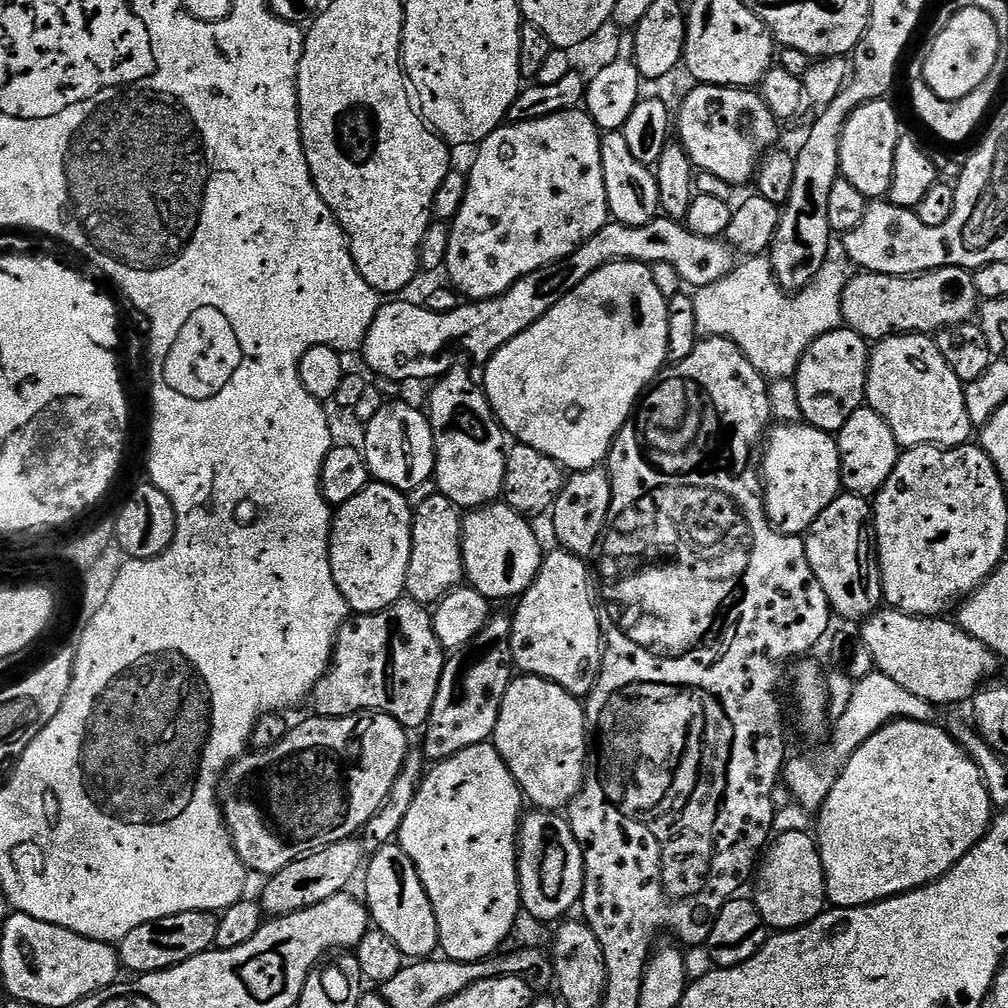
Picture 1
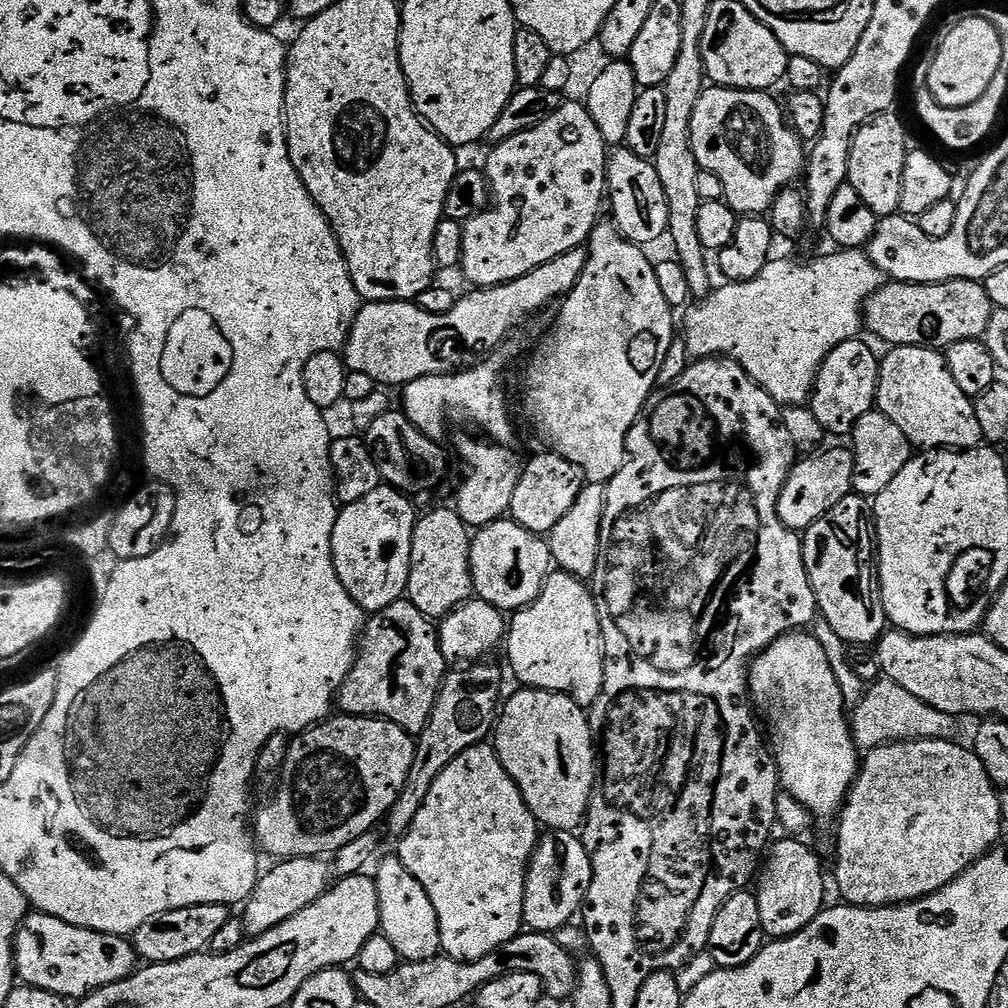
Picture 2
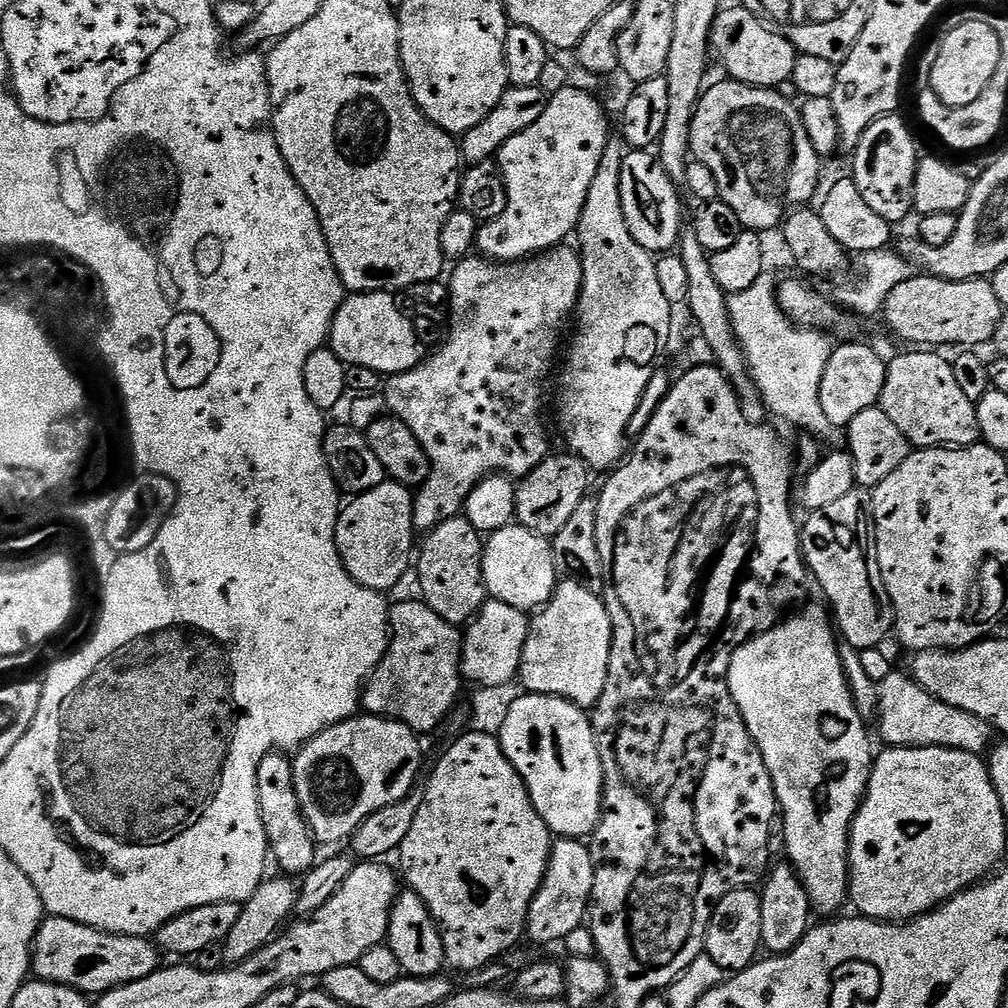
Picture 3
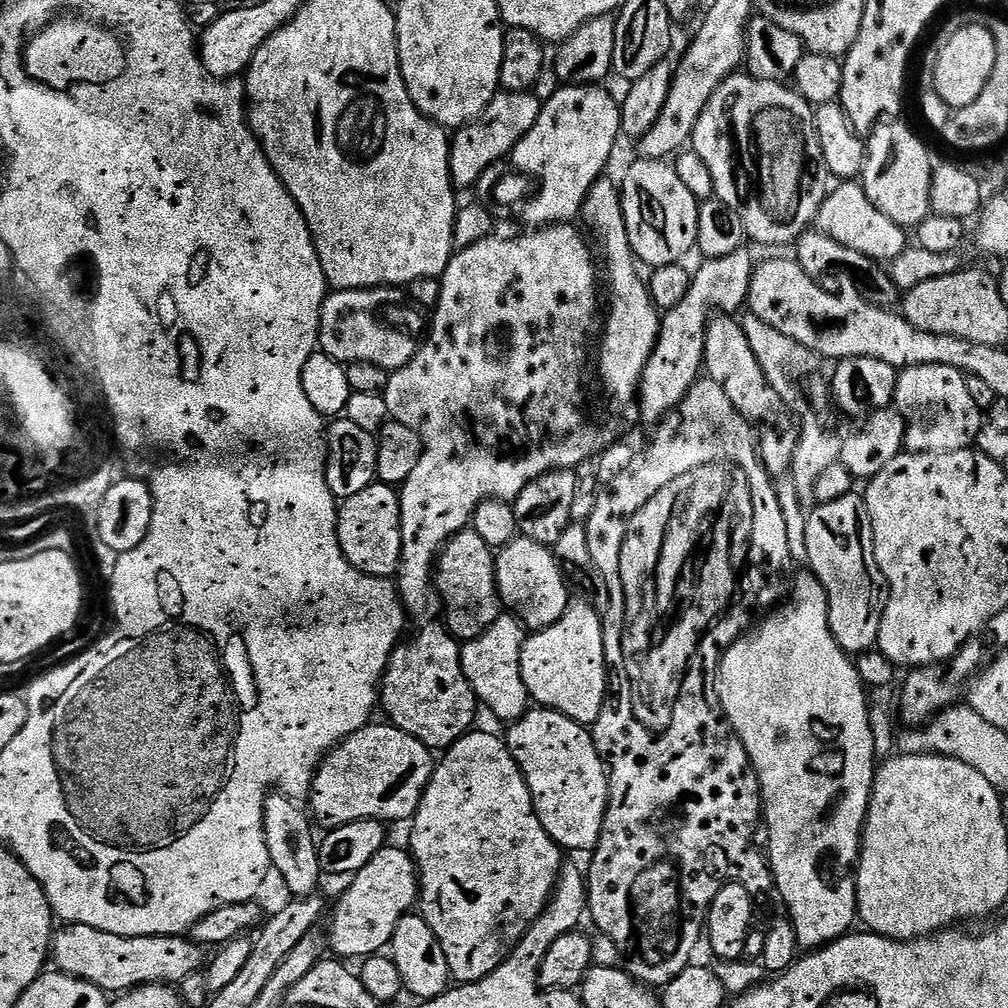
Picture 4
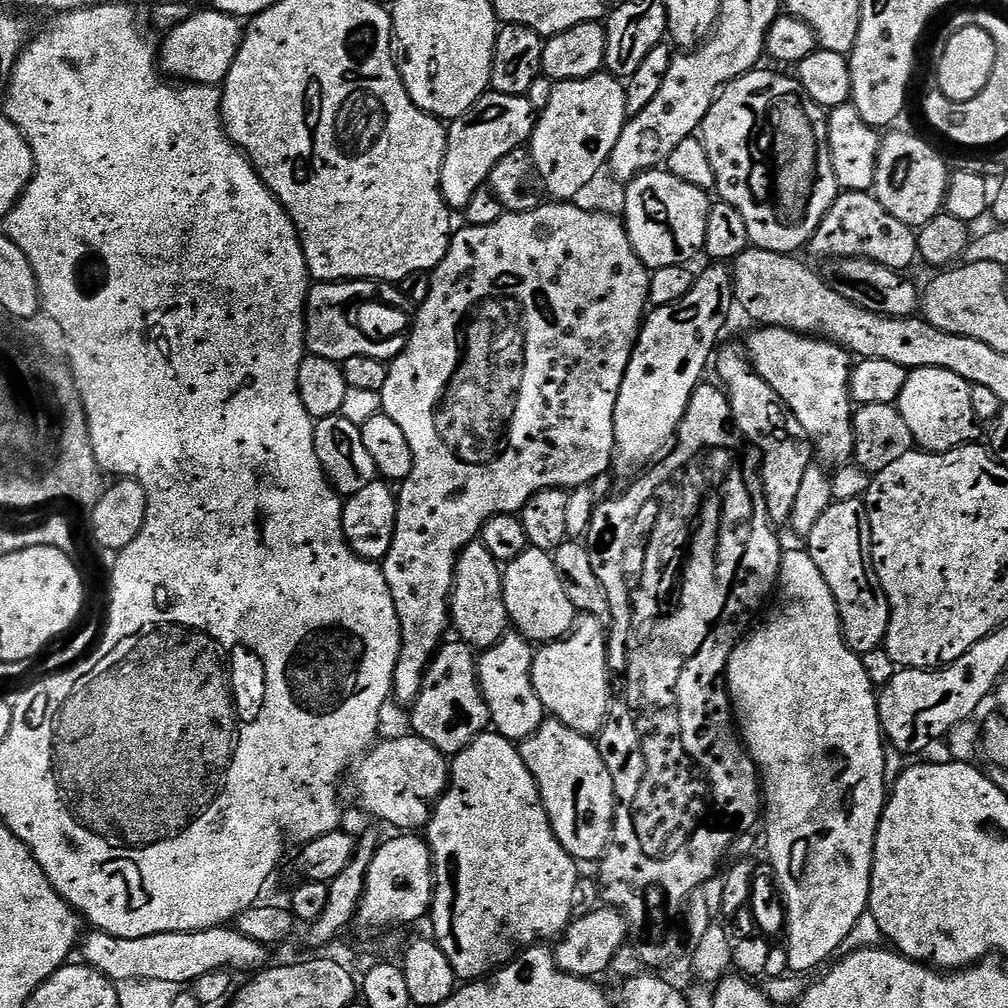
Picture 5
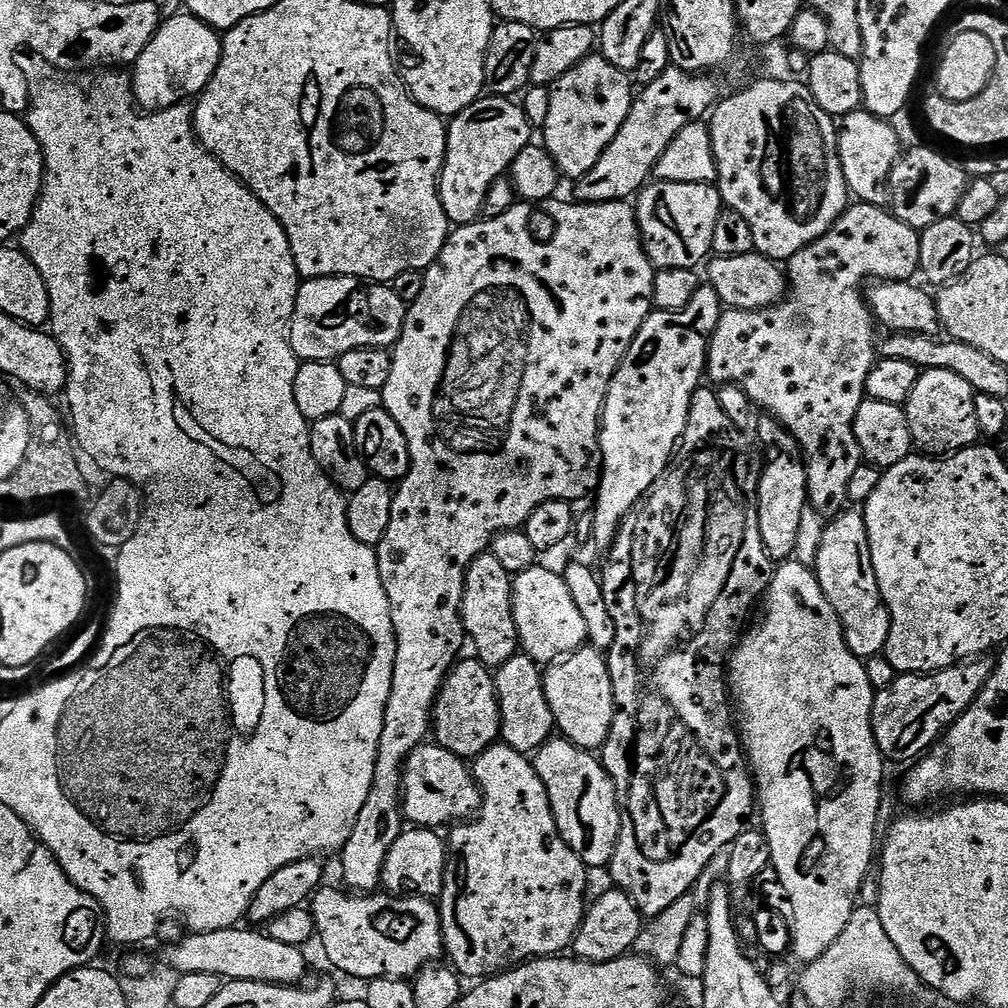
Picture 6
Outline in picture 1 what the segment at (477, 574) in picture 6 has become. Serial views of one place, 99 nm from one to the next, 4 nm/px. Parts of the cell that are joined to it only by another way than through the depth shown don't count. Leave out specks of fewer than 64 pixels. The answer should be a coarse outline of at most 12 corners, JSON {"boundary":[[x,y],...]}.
{"boundary":[[414,508],[407,599],[435,606],[465,583],[462,512]]}

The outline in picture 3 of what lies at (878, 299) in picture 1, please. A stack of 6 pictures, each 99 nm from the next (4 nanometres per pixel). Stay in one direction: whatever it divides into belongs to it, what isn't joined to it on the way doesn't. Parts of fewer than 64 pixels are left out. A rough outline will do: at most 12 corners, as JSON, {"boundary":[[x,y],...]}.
{"boundary":[[914,274],[882,317],[908,346],[980,346],[1002,315],[991,279]]}

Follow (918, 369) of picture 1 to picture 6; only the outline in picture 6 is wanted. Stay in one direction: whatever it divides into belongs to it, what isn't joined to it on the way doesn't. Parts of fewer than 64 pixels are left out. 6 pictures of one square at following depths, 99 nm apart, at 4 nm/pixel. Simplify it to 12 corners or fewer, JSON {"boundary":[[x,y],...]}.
{"boundary":[[921,371],[906,405],[913,441],[936,458],[981,439],[976,389]]}

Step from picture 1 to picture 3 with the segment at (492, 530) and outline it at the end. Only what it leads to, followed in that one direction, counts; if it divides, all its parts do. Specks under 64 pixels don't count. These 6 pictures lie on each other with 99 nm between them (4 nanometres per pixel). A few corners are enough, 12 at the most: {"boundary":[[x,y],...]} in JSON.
{"boundary":[[515,522],[484,540],[491,599],[543,608],[558,583],[549,537]]}

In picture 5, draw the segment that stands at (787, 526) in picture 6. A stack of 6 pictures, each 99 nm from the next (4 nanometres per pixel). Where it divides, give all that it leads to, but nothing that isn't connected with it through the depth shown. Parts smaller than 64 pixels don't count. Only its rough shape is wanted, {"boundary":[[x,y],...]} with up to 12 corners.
{"boundary":[[743,347],[714,356],[732,423],[760,455],[773,525],[787,525],[814,460],[802,422]]}

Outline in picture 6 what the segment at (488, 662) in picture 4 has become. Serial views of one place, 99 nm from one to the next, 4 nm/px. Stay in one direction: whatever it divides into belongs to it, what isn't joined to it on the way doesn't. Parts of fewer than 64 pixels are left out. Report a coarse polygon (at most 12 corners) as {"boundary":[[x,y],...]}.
{"boundary":[[541,665],[495,669],[503,743],[525,754],[553,739]]}

